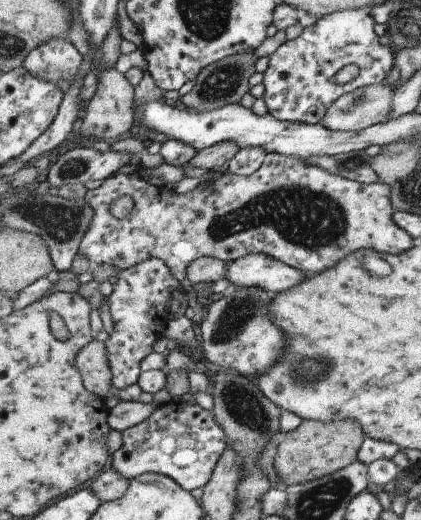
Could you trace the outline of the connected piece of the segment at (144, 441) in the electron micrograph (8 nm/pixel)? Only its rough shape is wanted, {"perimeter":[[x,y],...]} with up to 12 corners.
{"perimeter":[[196,402],[125,430],[108,467],[133,480],[209,483],[228,446]]}

